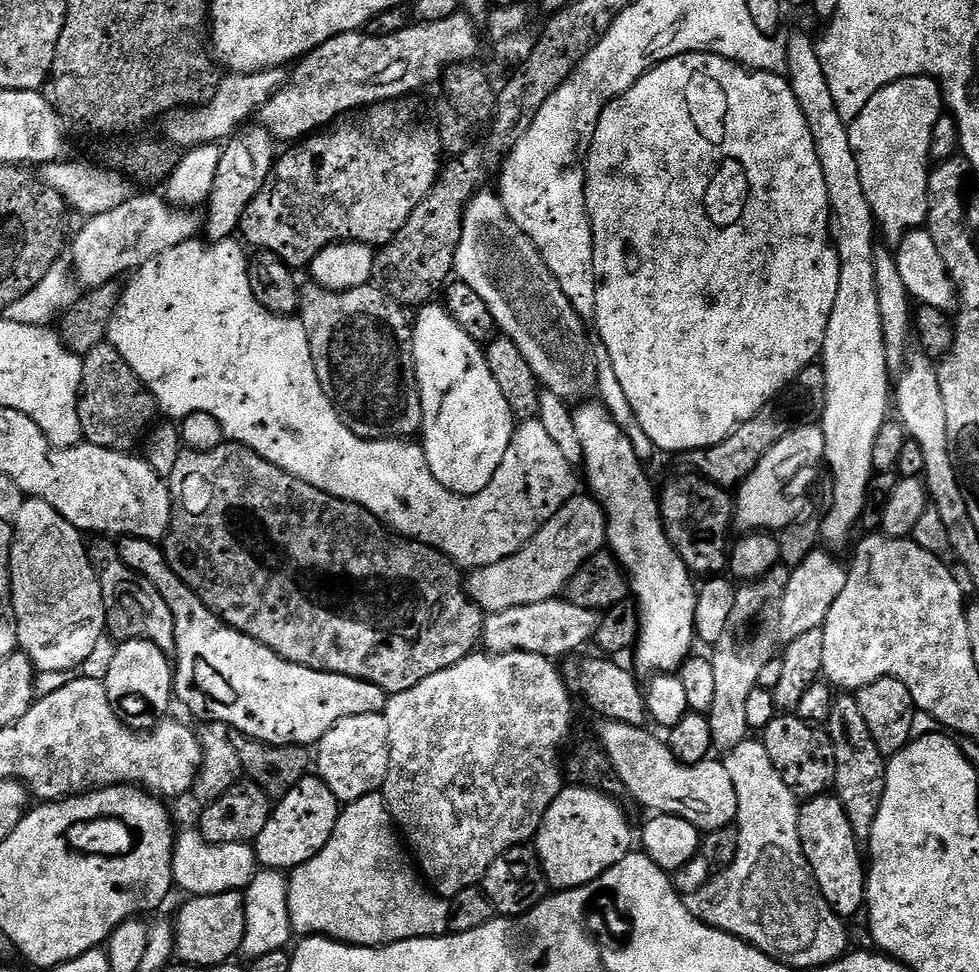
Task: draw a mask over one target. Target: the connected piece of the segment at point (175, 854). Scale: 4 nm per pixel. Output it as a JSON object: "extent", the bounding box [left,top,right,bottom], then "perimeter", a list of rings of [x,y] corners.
{"extent":[172,831,256,897],"perimeter":[[[199,831],[184,832],[175,837],[172,850],[172,878],[177,889],[189,897],[209,896],[223,892],[240,892],[256,875],[256,850],[252,844],[208,844]]]}

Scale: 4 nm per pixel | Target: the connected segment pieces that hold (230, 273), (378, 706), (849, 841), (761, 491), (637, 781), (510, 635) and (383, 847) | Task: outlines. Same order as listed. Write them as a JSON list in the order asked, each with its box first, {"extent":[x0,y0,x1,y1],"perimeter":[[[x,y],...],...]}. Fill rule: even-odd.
[{"extent":[110,238,574,570],"perimeter":[[[193,238],[182,242],[178,246],[170,246],[170,250],[162,250],[162,254],[154,254],[154,258],[150,258],[150,262],[146,262],[141,268],[135,269],[131,273],[130,279],[132,281],[128,285],[126,283],[123,285],[120,302],[116,306],[115,314],[112,315],[110,342],[114,346],[114,350],[118,350],[118,354],[122,354],[122,358],[126,358],[130,370],[134,370],[134,374],[138,374],[140,381],[150,390],[150,394],[157,402],[159,411],[163,415],[164,412],[168,415],[165,417],[183,418],[189,416],[192,412],[210,414],[210,418],[214,418],[218,422],[218,426],[222,428],[225,437],[231,443],[246,445],[247,448],[254,450],[262,458],[266,458],[266,462],[286,470],[289,474],[295,476],[297,480],[306,482],[318,490],[329,492],[331,496],[337,496],[343,500],[353,500],[370,514],[378,517],[383,524],[387,524],[392,531],[407,536],[409,540],[429,544],[430,547],[439,550],[443,556],[448,557],[453,564],[464,570],[485,568],[494,562],[502,562],[506,558],[510,558],[518,550],[526,547],[532,541],[532,537],[548,521],[558,515],[560,507],[567,500],[572,499],[574,495],[574,489],[572,489],[573,465],[568,464],[566,458],[562,458],[562,453],[558,451],[558,445],[552,441],[548,431],[542,427],[539,418],[525,420],[513,431],[512,441],[506,450],[506,458],[502,458],[502,466],[498,466],[494,478],[490,478],[490,486],[486,486],[486,490],[482,490],[473,496],[463,496],[446,490],[446,486],[442,486],[442,482],[438,482],[438,478],[434,478],[434,474],[430,474],[426,454],[419,443],[408,438],[402,440],[363,440],[360,436],[355,436],[344,425],[344,419],[340,417],[339,412],[330,402],[330,398],[322,390],[322,382],[318,382],[318,374],[314,370],[314,362],[310,354],[310,342],[303,322],[295,315],[276,315],[268,312],[259,304],[258,299],[254,298],[254,293],[250,288],[250,278],[248,277],[250,256],[249,253],[246,254],[244,251],[246,251],[245,245],[236,238],[217,240],[209,244],[205,243],[203,239]]]},{"extent":[118,536,389,746],"perimeter":[[[126,536],[119,541],[119,544],[118,551],[124,568],[132,568],[138,574],[142,574],[158,590],[158,594],[166,598],[166,606],[170,606],[170,614],[174,616],[176,627],[174,696],[194,715],[217,720],[220,724],[229,724],[229,729],[249,736],[251,740],[261,740],[267,744],[316,746],[342,718],[371,712],[380,714],[388,707],[389,693],[383,692],[370,682],[333,672],[310,670],[301,664],[284,660],[277,652],[262,646],[254,638],[228,627],[184,585],[178,574],[174,574],[159,543],[143,540],[137,536]]]},{"extent":[798,794,866,918],"perimeter":[[[835,794],[815,796],[800,804],[798,830],[802,850],[814,870],[814,878],[832,909],[841,918],[849,918],[866,904],[866,860],[860,857],[861,841],[856,839],[850,818]]]},{"extent":[734,424,824,533],"perimeter":[[[816,424],[795,428],[775,444],[754,466],[734,496],[734,524],[745,533],[783,530],[805,515],[808,491],[824,464],[824,429]]]},{"extent":[598,720,738,834],"perimeter":[[[617,720],[601,725],[598,739],[613,764],[623,791],[628,791],[642,807],[649,808],[649,813],[686,818],[686,822],[690,822],[704,834],[737,823],[738,794],[734,790],[734,782],[730,782],[726,766],[719,759],[709,758],[697,764],[681,764],[680,759],[668,749],[667,743],[661,737],[659,740],[658,737],[651,736],[647,727],[635,728],[629,724],[619,724]]]},{"extent":[482,598,600,658],"perimeter":[[[553,598],[491,613],[484,622],[482,648],[488,654],[529,652],[549,658],[568,658],[595,637],[599,625],[600,616],[593,609],[574,606],[566,598]]]},{"extent":[288,792,449,948],"perimeter":[[[371,792],[343,805],[330,842],[310,862],[291,869],[288,905],[293,933],[300,938],[323,936],[341,944],[355,944],[357,948],[382,948],[403,940],[449,935],[448,900],[437,896],[414,867],[380,792]]]}]

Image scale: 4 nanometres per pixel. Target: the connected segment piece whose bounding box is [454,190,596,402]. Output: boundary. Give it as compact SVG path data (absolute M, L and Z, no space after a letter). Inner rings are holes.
M477 191L464 205L464 221L456 247L455 279L470 286L486 302L495 327L522 350L522 358L530 362L530 370L534 370L547 391L569 402L583 401L591 397L588 395L596 384L592 344L588 341L589 325L570 306L570 298L562 294L558 278L550 274L550 266L546 266L534 242L506 214L499 195L484 191Z

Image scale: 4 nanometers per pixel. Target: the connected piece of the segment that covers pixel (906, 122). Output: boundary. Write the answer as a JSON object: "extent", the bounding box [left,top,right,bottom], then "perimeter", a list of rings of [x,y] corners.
{"extent":[848,76,946,246],"perimeter":[[[907,76],[874,94],[870,102],[866,102],[866,110],[858,114],[858,118],[851,121],[848,133],[850,134],[850,146],[858,158],[858,174],[862,174],[862,190],[866,190],[866,202],[870,202],[870,210],[876,219],[877,229],[889,240],[887,243],[892,246],[898,246],[907,232],[914,232],[925,227],[928,219],[928,177],[930,175],[930,134],[934,134],[934,126],[938,118],[945,115],[946,105],[944,103],[944,92],[940,88],[940,83],[932,76]]]}

